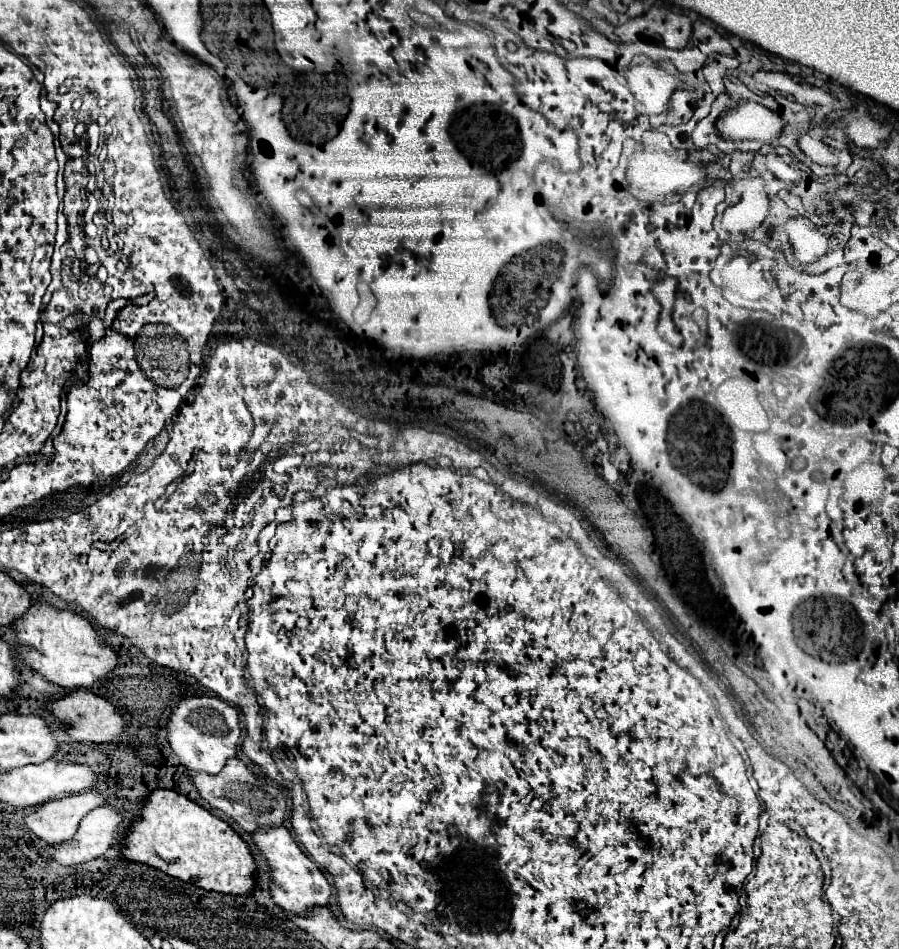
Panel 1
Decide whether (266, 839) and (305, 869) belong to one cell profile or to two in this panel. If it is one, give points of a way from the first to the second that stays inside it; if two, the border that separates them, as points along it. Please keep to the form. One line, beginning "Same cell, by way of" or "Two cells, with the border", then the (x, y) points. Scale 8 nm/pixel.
Same cell, by way of (295, 868)

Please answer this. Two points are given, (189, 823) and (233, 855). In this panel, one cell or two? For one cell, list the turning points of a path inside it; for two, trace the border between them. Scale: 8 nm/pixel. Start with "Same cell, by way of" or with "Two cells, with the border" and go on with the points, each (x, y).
Same cell, by way of (202, 824), (209, 844)

